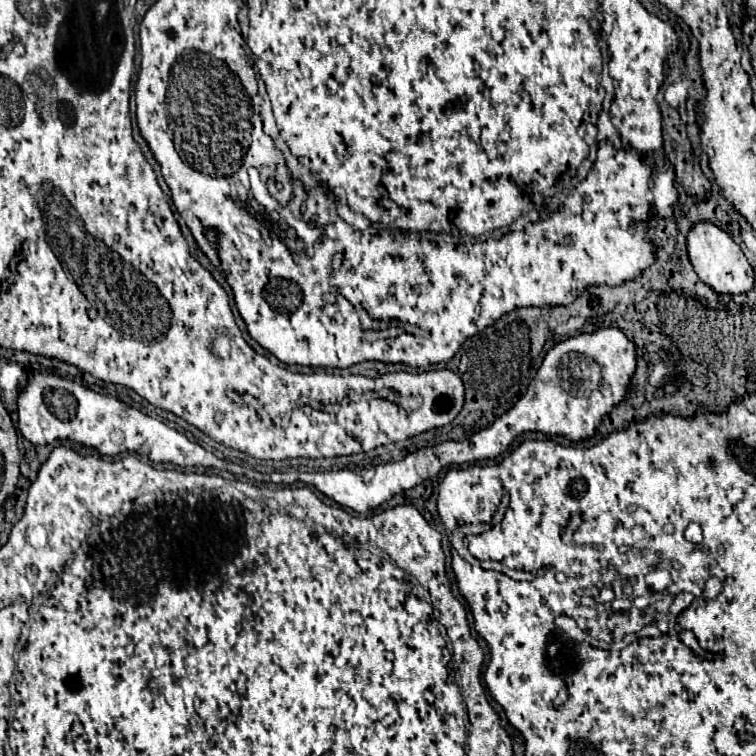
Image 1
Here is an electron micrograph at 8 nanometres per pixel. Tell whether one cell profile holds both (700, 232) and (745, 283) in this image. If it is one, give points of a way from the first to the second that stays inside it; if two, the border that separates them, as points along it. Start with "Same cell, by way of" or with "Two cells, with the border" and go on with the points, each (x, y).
Same cell, by way of (714, 261), (738, 270)

